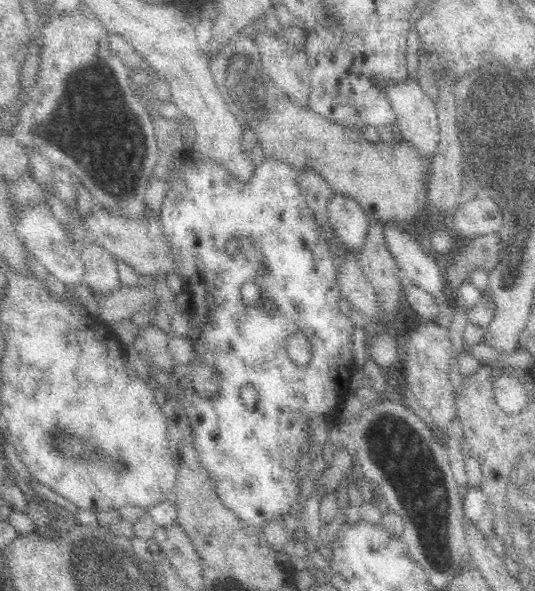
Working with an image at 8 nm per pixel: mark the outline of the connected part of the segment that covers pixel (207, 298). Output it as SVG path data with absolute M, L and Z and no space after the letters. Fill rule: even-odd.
M173 126L169 132L168 139L174 145L174 151L170 154L172 160L168 165L168 169L166 169L167 175L165 179L167 179L169 186L167 186L167 194L165 194L165 198L163 199L159 217L161 219L163 235L165 235L167 243L169 243L169 251L171 251L173 261L176 263L176 268L172 273L185 281L185 288L190 298L190 310L186 314L187 334L185 334L185 337L187 337L191 345L191 362L194 360L195 362L205 363L207 366L213 367L217 372L219 386L213 398L204 398L197 393L195 387L190 385L186 388L184 397L180 402L182 403L183 409L185 409L185 413L187 413L187 421L189 421L191 438L193 439L193 445L195 445L197 459L202 465L202 468L204 468L204 471L211 476L220 502L235 514L235 517L248 532L262 532L264 534L265 526L271 524L277 518L283 519L287 516L292 516L297 520L302 519L302 510L299 511L299 517L293 515L291 511L293 505L298 504L298 497L301 497L300 493L305 486L306 472L318 456L324 456L332 424L342 420L340 418L341 410L343 409L343 404L347 396L350 394L348 384L354 372L358 370L353 360L353 354L355 352L355 347L353 346L360 341L360 331L355 328L347 310L341 304L340 299L343 296L340 293L337 278L339 278L339 267L342 263L342 258L347 253L355 254L355 252L350 250L348 245L344 244L337 236L334 236L333 230L326 230L326 228L318 224L313 211L308 208L306 198L303 196L302 189L298 183L297 171L291 169L289 165L273 159L264 158L255 167L251 178L247 182L242 182L242 180L233 176L224 164L215 162L206 156L192 156L190 147L185 146L181 142L179 134L175 136L175 132L179 132L178 126ZM231 238L238 238L239 242L239 249L233 257L230 257L225 252L225 244ZM259 262L262 262L269 269L269 277L266 279L261 279L260 277L260 270L258 270ZM249 281L257 282L261 292L261 300L256 305L251 306L251 308L242 303L240 293L243 284ZM293 333L301 333L311 342L312 357L309 364L306 364L305 367L298 367L291 361L287 354L285 340L287 336L291 336ZM244 386L253 386L257 390L258 404L254 411L247 410L242 403L239 392L241 392L241 388Z

